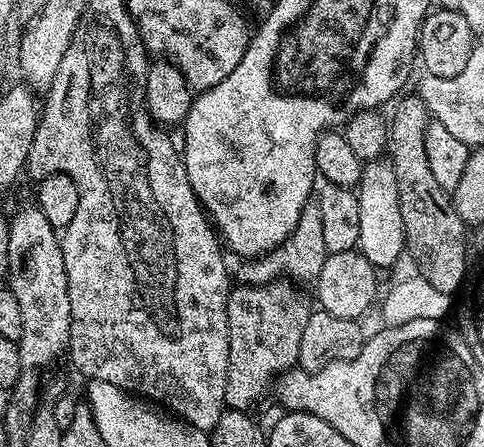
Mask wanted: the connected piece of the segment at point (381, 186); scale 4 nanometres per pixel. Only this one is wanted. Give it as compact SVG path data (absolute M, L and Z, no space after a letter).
M380 159L364 164L355 198L357 216L361 219L358 252L363 253L376 270L383 271L399 256L404 256L406 243L405 229L401 223L401 205L397 200L397 174L390 160Z

